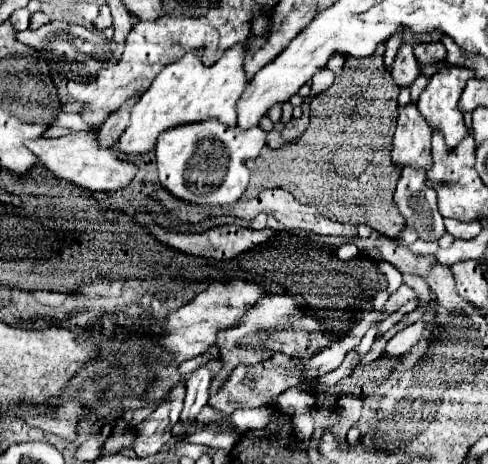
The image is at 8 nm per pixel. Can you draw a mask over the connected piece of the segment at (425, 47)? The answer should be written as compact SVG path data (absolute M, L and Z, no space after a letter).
M422 43L414 47L414 55L420 65L436 65L446 59L446 49L442 43Z

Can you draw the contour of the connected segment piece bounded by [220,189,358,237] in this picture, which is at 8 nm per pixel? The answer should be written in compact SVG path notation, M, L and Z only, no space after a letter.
M268 189L268 191L262 191L256 199L252 201L236 201L234 205L220 209L220 215L232 215L232 217L240 217L244 221L252 221L256 219L256 215L260 213L266 213L266 215L272 215L276 217L280 223L284 223L288 229L304 229L308 233L314 233L314 235L338 235L338 237L356 237L356 225L350 225L350 223L336 223L336 221L330 221L326 217L322 217L318 211L312 209L312 205L302 205L300 201L296 201L288 191L284 189Z

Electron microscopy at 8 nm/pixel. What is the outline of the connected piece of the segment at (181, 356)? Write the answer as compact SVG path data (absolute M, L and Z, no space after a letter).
M240 277L230 279L230 281L212 281L210 285L204 287L202 293L198 293L198 297L192 303L170 313L170 317L166 321L166 335L162 339L158 339L158 343L172 353L172 357L174 357L172 361L176 365L180 365L182 361L188 361L192 357L198 357L216 343L216 337L220 331L240 325L244 313L250 307L254 307L264 295L268 295L268 291L264 289L262 283L246 281Z

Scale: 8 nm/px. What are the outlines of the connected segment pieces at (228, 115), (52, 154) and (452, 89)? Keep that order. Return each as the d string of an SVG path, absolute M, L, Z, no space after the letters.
M234 45L228 49L214 65L202 65L198 51L188 51L180 61L164 67L150 89L140 97L134 105L130 123L126 131L120 135L118 151L124 155L148 155L156 147L156 139L162 131L168 131L178 125L200 123L204 119L220 119L220 123L234 127L236 125L236 101L248 87L248 79L244 75L244 45Z
M78 131L70 133L58 139L34 139L28 141L26 147L38 157L38 161L52 173L56 179L66 179L74 183L76 187L88 189L88 191L114 191L126 187L132 177L136 175L138 167L128 161L120 161L116 151L112 149L100 149L96 131Z
M440 63L444 69L436 75L430 77L430 83L428 87L424 89L424 93L420 95L420 101L418 101L418 111L424 115L426 123L434 129L434 131L440 131L446 139L446 147L448 151L452 151L464 137L470 135L470 131L466 129L464 125L464 119L462 119L462 113L458 111L458 99L466 87L466 81L472 77L472 71L464 69L464 67L452 67L448 63Z

